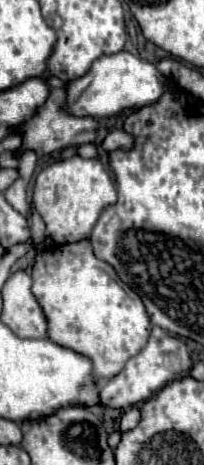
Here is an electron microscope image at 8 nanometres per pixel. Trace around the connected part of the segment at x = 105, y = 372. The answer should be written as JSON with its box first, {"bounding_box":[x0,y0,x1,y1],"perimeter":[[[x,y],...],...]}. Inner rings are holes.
{"bounding_box":[32,240,150,380],"perimeter":[[[90,240],[44,250],[32,266],[34,296],[48,318],[48,338],[94,360],[94,376],[108,380],[148,342],[150,316],[144,302],[118,278],[116,270],[94,256]]]}

